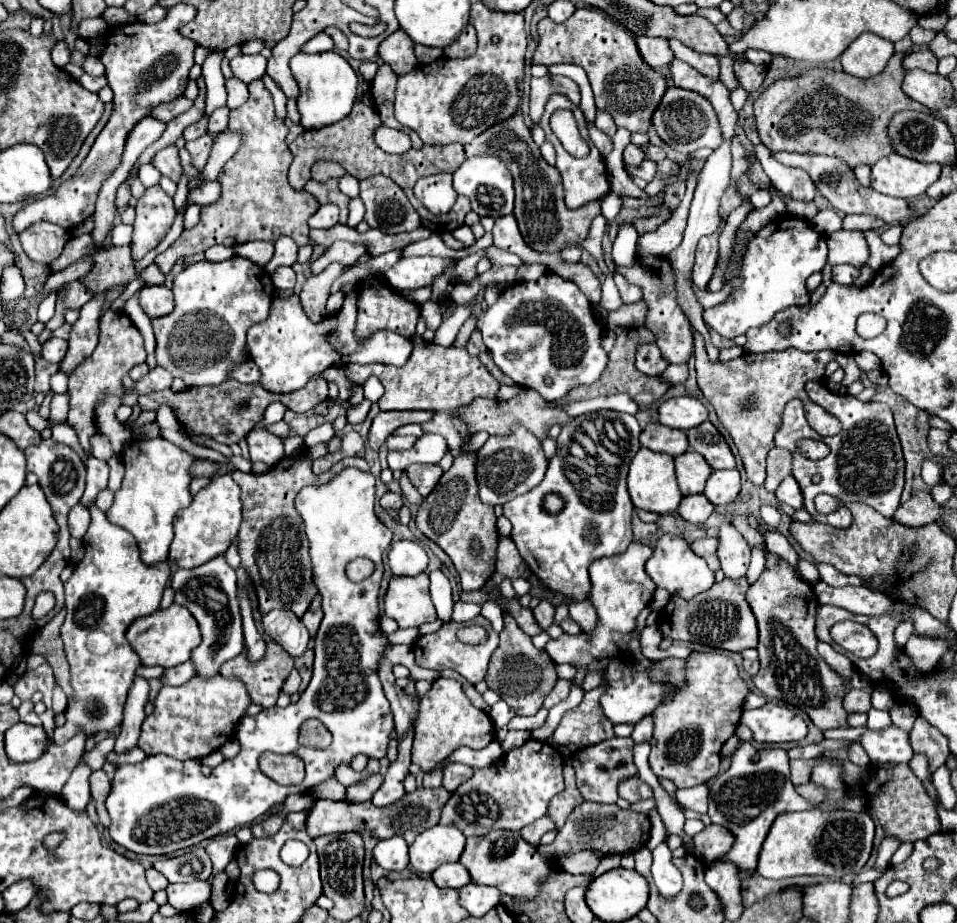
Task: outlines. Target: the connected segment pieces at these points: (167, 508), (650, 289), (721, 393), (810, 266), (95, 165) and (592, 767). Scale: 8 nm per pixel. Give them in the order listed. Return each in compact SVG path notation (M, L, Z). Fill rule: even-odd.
M158 437L152 441L134 441L124 453L122 463L126 467L126 475L122 487L114 493L114 503L106 511L110 523L130 531L140 549L140 559L147 565L155 565L166 561L174 531L172 521L176 513L190 505L192 495L188 491L190 475L188 467L194 457L184 453L180 447L170 441Z
M638 257L638 261L632 267L616 267L624 279L636 287L642 289L642 299L648 305L646 313L646 329L650 329L656 337L656 345L660 347L662 355L670 363L686 363L692 357L692 327L682 309L676 303L676 291L674 291L674 277L672 269L666 259L662 257Z
M694 331L694 357L698 387L706 401L714 407L720 423L732 435L734 445L742 457L748 479L754 485L762 485L766 477L766 453L774 447L774 433L782 421L784 405L790 399L799 398L804 402L809 425L821 436L838 434L840 421L827 413L822 407L809 400L804 383L824 379L824 367L836 357L834 351L796 351L784 349L776 353L744 353L728 363L710 363L706 355L704 337Z
M782 215L778 219L774 219L772 223L768 223L766 227L762 227L754 239L750 241L744 259L742 259L742 285L740 291L732 291L732 295L728 295L728 299L720 305L714 305L710 309L704 311L704 321L710 329L718 331L722 337L726 339L734 339L742 333L746 333L752 327L760 327L764 323L768 323L778 311L784 311L790 305L806 305L810 301L808 291L806 291L806 279L814 273L814 271L822 271L822 267L826 265L826 255L828 255L828 247L826 247L826 239L816 233L812 229L812 225L808 225L808 221L798 219L794 215Z
M176 5L168 11L166 19L156 25L136 21L130 25L110 27L106 31L106 35L102 37L104 51L100 53L100 61L106 67L106 79L110 89L114 91L112 115L106 127L96 137L88 157L78 167L78 171L52 195L36 199L16 213L14 229L18 233L38 221L50 221L56 225L64 225L64 229L74 229L94 213L100 183L104 183L104 175L108 175L108 171L116 171L116 163L120 163L120 151L124 151L124 139L128 139L128 131L132 131L132 127L136 127L140 119L150 115L154 107L170 103L184 93L188 71L194 65L196 43L184 37L180 33L180 27L190 23L194 17L196 9L192 5Z
M612 737L608 741L584 747L572 755L572 765L576 769L576 783L578 783L578 789L586 801L616 803L618 781L636 775L636 765L632 761L632 747L634 747L632 739Z

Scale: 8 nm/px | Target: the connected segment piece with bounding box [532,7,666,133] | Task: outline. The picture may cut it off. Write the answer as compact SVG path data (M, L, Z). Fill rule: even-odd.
M592 7L576 9L564 23L554 23L552 19L544 17L538 23L538 47L532 63L580 65L588 73L596 107L608 111L614 117L614 123L618 127L626 127L628 131L646 133L652 113L666 91L666 81L662 75L654 73L642 61L634 35L620 23L612 21L604 11Z

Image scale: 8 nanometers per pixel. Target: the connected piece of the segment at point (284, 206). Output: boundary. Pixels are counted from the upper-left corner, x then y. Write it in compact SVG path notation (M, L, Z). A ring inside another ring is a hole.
M262 79L248 85L250 99L230 111L228 129L244 133L240 151L224 165L218 181L222 185L222 195L216 203L202 207L200 223L192 229L182 231L178 241L160 253L154 263L162 273L168 273L176 259L202 253L208 247L220 243L232 247L234 243L248 241L270 241L274 243L280 235L292 237L300 247L308 243L308 219L318 211L318 201L306 191L294 191L288 185L288 169L292 165L292 153L286 145L288 127L282 119L274 115L274 103L270 91L264 87ZM224 211L224 215L222 215Z

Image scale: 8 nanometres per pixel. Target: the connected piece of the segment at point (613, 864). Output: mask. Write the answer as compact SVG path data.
M606 855L606 857L602 857L598 869L592 873L592 879L598 877L598 875L602 875L602 873L606 873L606 871L610 871L610 869L620 867L620 857L622 857L622 855Z

